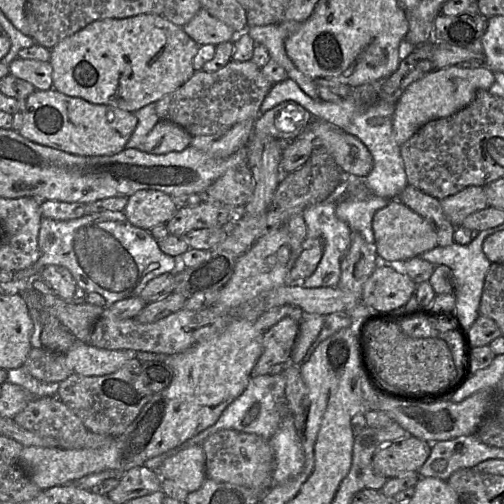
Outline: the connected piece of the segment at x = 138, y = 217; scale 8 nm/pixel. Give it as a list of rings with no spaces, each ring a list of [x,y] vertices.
[[[140,190],[128,198],[124,214],[133,226],[149,231],[157,225],[166,225],[177,210],[171,196],[156,190]]]

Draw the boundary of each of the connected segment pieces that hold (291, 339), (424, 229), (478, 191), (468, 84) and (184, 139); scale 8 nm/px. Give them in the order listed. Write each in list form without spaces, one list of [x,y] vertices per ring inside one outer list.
[[[289,316],[263,333],[263,351],[255,364],[251,378],[270,374],[274,365],[287,364],[298,334],[298,323]]]
[[[397,199],[374,214],[372,229],[381,263],[399,265],[438,246],[437,234],[431,224]]]
[[[468,186],[458,193],[440,200],[444,214],[454,228],[470,214],[488,207],[484,187]]]
[[[484,64],[478,68],[452,65],[425,74],[411,83],[396,102],[393,133],[397,144],[401,147],[429,121],[450,116],[466,107],[479,90],[489,90],[494,82],[494,72]]]
[[[159,120],[138,149],[154,155],[181,152],[190,146],[191,140],[192,136],[182,127]]]

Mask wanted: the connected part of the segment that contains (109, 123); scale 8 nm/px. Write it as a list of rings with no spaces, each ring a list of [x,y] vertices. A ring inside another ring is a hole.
[[[55,89],[36,90],[26,98],[24,122],[18,131],[22,137],[43,145],[79,156],[109,156],[125,149],[138,119],[134,113],[113,106],[93,104],[79,97],[65,95]]]

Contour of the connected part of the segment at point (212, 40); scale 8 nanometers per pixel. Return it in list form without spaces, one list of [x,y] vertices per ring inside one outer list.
[[[201,8],[183,26],[183,30],[200,46],[205,44],[218,45],[227,41],[233,42],[237,35],[231,27],[210,15],[204,8]]]

